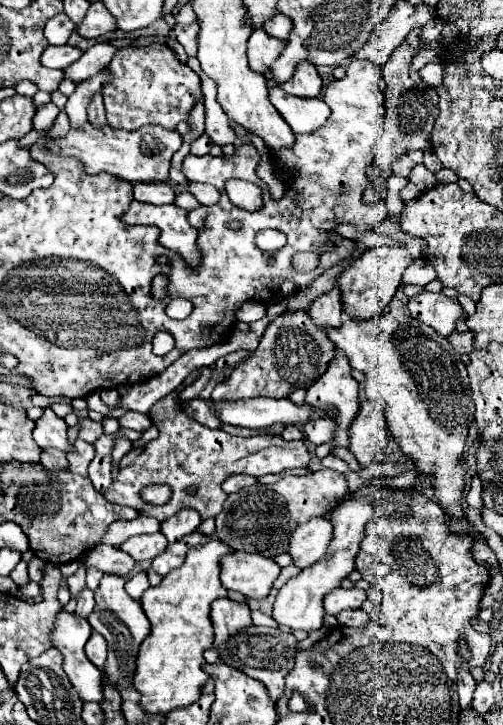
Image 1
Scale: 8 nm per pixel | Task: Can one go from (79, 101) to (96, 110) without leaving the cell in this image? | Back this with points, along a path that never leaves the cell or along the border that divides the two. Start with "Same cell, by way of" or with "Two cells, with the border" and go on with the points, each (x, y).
Two cells, with the border (88, 122), (88, 108), (91, 104), (92, 96), (95, 96), (97, 93), (102, 92)

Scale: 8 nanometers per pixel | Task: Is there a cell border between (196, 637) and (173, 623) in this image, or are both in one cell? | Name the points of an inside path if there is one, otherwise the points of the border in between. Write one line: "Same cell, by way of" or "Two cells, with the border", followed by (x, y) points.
Same cell, by way of (188, 629)

